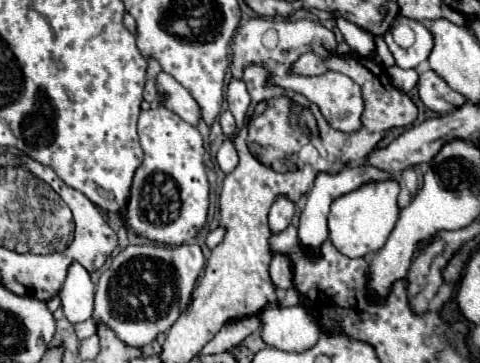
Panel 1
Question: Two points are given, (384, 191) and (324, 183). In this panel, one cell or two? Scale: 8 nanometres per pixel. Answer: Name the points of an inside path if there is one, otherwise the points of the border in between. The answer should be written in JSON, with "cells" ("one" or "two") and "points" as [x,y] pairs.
{"cells":"two","points":[[329,239],[328,217],[331,204],[337,198],[349,194],[349,192],[369,184],[369,182],[384,182],[385,180],[398,178]]}

